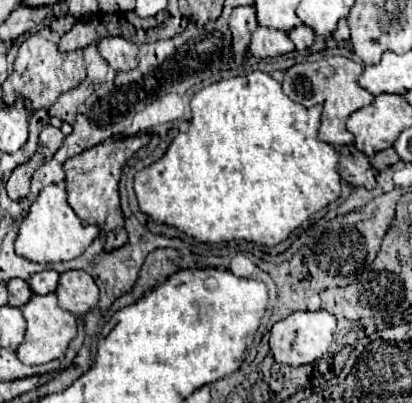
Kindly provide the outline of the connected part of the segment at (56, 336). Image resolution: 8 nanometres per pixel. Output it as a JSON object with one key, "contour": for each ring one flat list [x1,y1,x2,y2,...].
{"contour":[[34,294,20,310,28,322,24,342,16,350,20,362,34,366,34,364,46,364,60,358,66,352,70,340,76,336,76,316,58,306,56,294,46,294,46,296]]}

